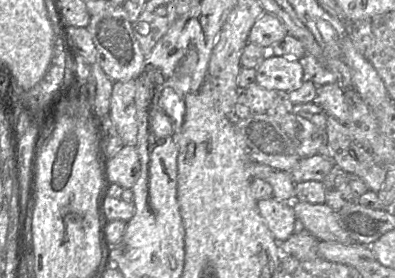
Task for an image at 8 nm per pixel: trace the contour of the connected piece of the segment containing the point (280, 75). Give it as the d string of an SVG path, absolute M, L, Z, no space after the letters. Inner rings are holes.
M267 54L256 68L256 82L262 88L286 94L305 79L300 60Z

